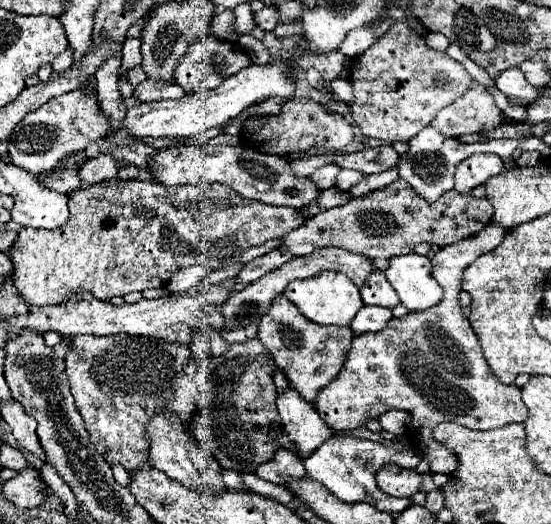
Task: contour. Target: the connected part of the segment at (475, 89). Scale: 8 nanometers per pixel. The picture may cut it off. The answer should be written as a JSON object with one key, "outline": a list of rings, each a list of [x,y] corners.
{"outline":[[[474,83],[456,103],[438,111],[430,123],[430,127],[446,137],[478,133],[480,129],[494,129],[496,125],[500,125],[500,109],[480,83]]]}

